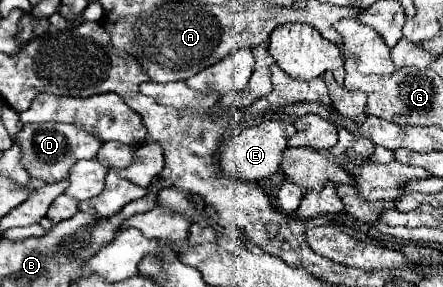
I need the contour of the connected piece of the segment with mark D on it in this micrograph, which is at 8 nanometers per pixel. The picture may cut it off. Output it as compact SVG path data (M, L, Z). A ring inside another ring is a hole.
M31 123L25 125L19 135L17 141L23 149L23 157L21 163L27 169L27 173L31 177L43 179L45 183L55 183L61 181L69 175L69 169L75 165L75 161L79 159L93 159L97 155L97 151L101 149L101 139L85 129L81 129L81 125L65 125L65 123Z

